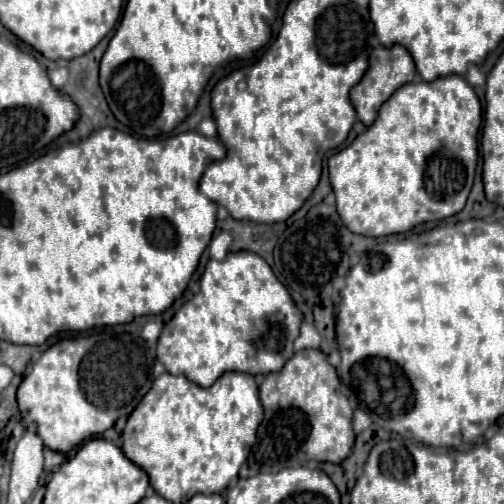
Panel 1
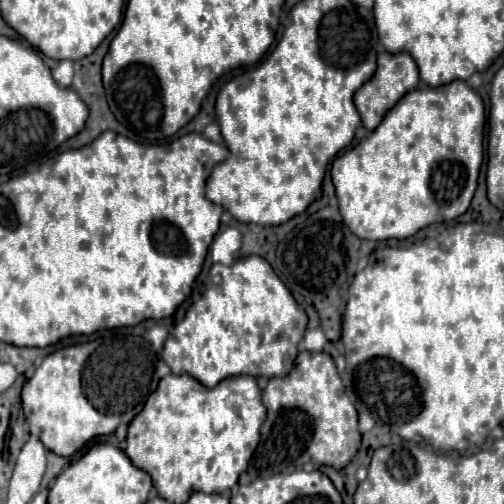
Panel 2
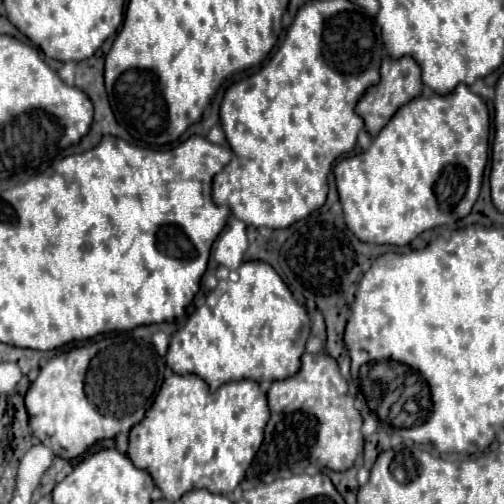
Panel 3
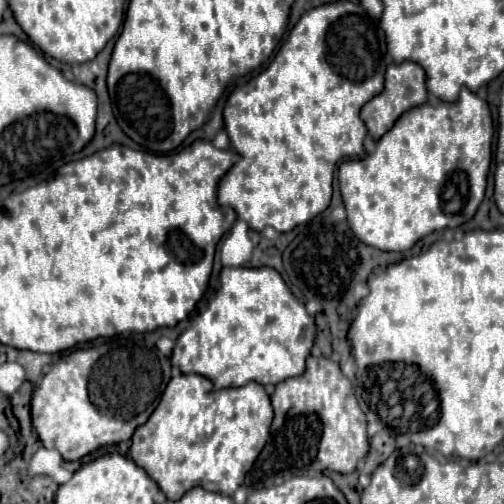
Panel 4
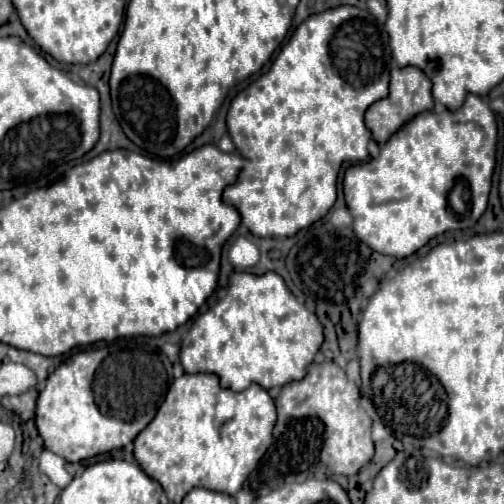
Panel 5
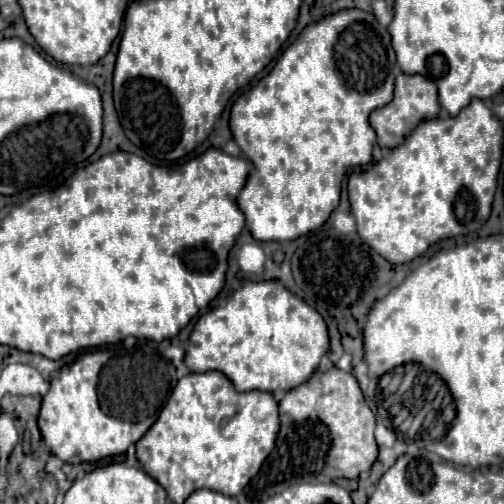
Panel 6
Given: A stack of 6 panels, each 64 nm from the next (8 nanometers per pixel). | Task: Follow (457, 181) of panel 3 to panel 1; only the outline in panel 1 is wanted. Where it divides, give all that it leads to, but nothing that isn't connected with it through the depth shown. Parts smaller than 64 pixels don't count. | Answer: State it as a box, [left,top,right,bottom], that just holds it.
[328,76,483,238]

